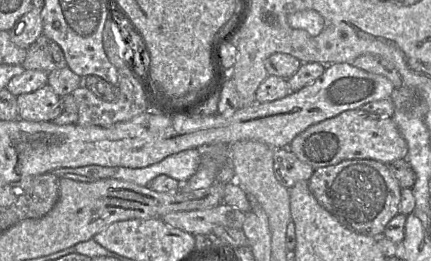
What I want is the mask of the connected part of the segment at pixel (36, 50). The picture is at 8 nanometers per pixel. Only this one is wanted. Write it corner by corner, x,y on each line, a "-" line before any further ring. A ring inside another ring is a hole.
42,34
28,48
27,56
21,65
25,70
41,70
49,73
66,67
67,62
60,46

